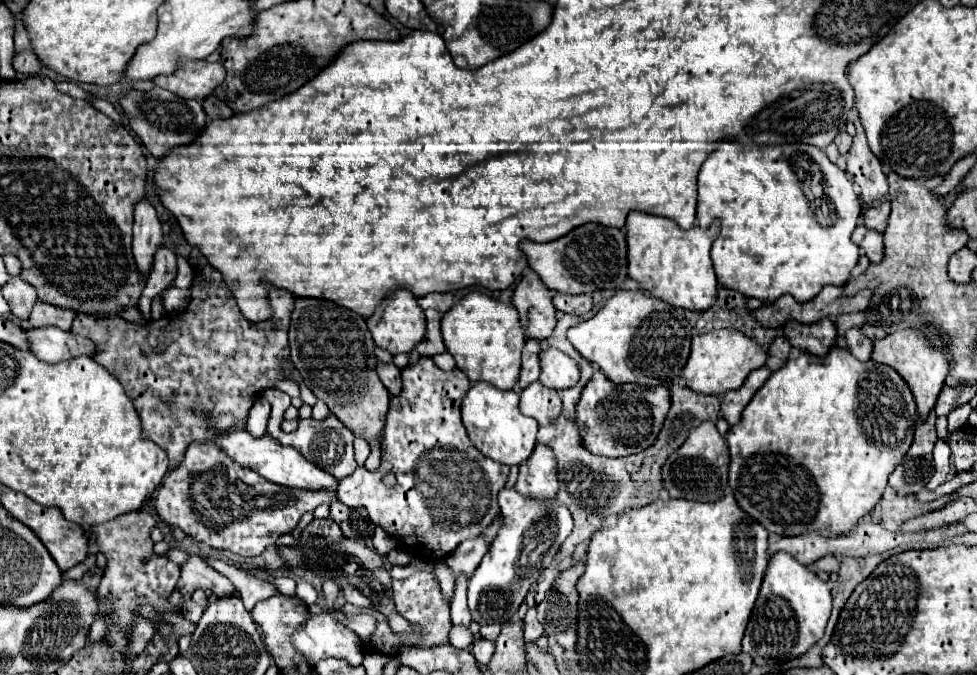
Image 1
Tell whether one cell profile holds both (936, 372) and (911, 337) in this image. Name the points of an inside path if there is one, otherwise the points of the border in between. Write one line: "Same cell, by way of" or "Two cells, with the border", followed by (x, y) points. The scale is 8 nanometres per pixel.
Same cell, by way of (932, 373)

